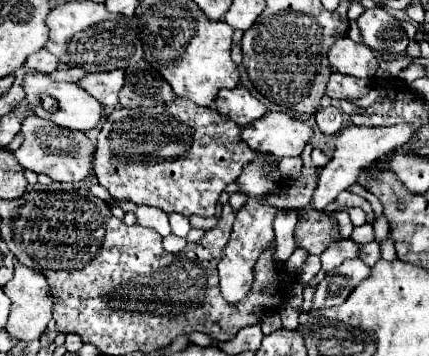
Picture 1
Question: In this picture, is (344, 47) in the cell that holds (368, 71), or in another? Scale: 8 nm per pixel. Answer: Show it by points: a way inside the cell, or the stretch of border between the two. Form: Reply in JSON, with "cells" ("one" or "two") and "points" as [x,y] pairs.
{"cells":"one","points":[[357,58]]}

